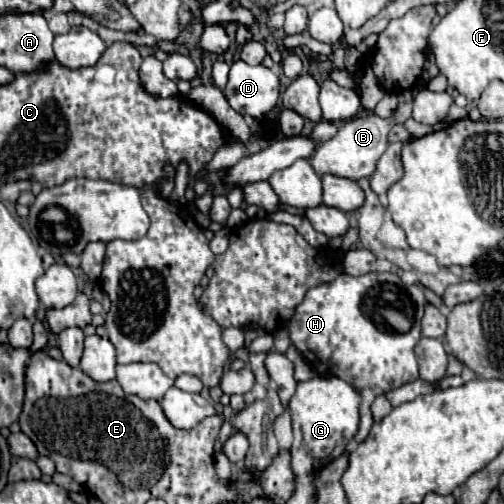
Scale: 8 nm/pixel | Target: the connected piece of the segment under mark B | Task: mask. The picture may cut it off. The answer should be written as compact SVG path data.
M413 99L408 103L400 103L392 116L392 119L382 119L376 117L374 113L364 113L360 117L352 117L348 121L344 121L338 129L338 133L324 141L318 151L312 155L310 163L314 167L314 171L318 175L324 173L332 173L338 177L348 177L348 179L362 179L362 177L372 177L372 173L376 171L376 163L380 159L380 155L388 149L388 133L394 125L402 124L412 115Z

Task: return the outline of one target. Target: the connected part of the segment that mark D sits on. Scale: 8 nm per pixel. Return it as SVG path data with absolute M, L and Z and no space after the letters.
M236 61L230 67L224 95L234 111L260 119L276 105L280 95L280 81L278 75L264 65L252 67L244 61Z

